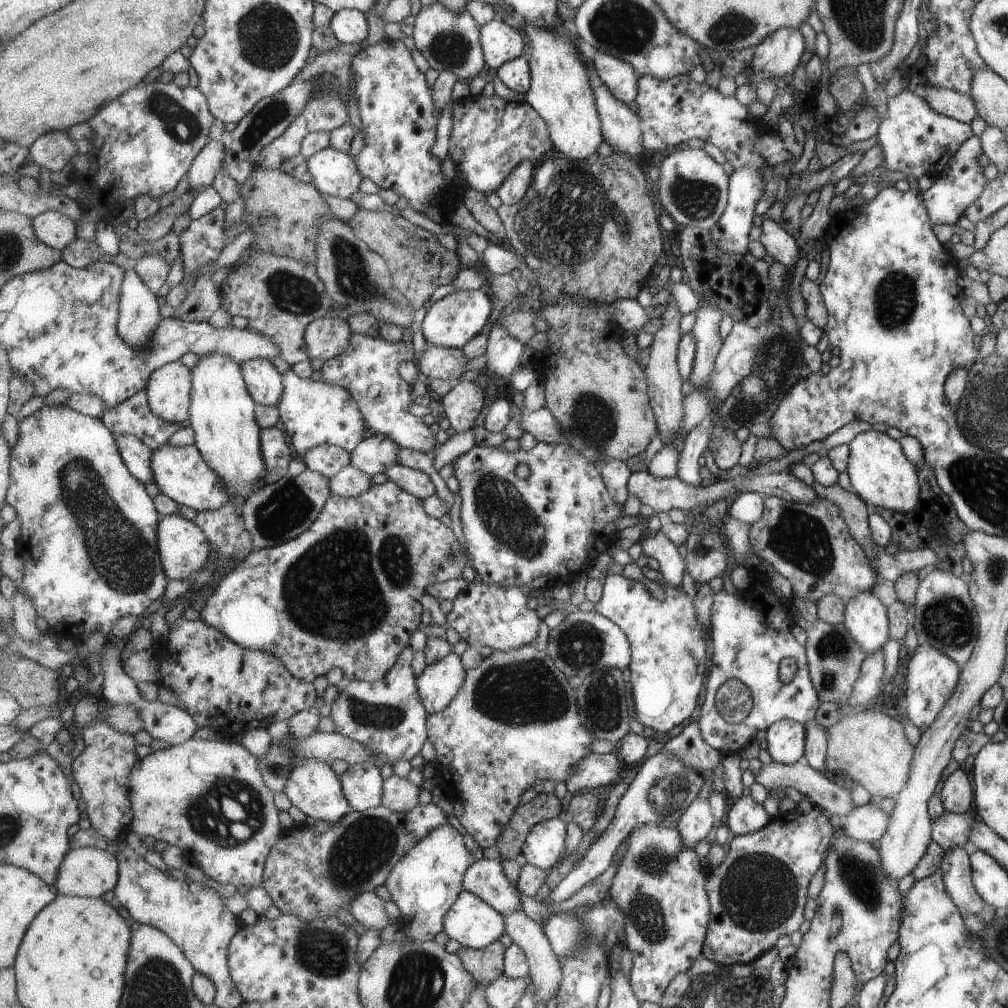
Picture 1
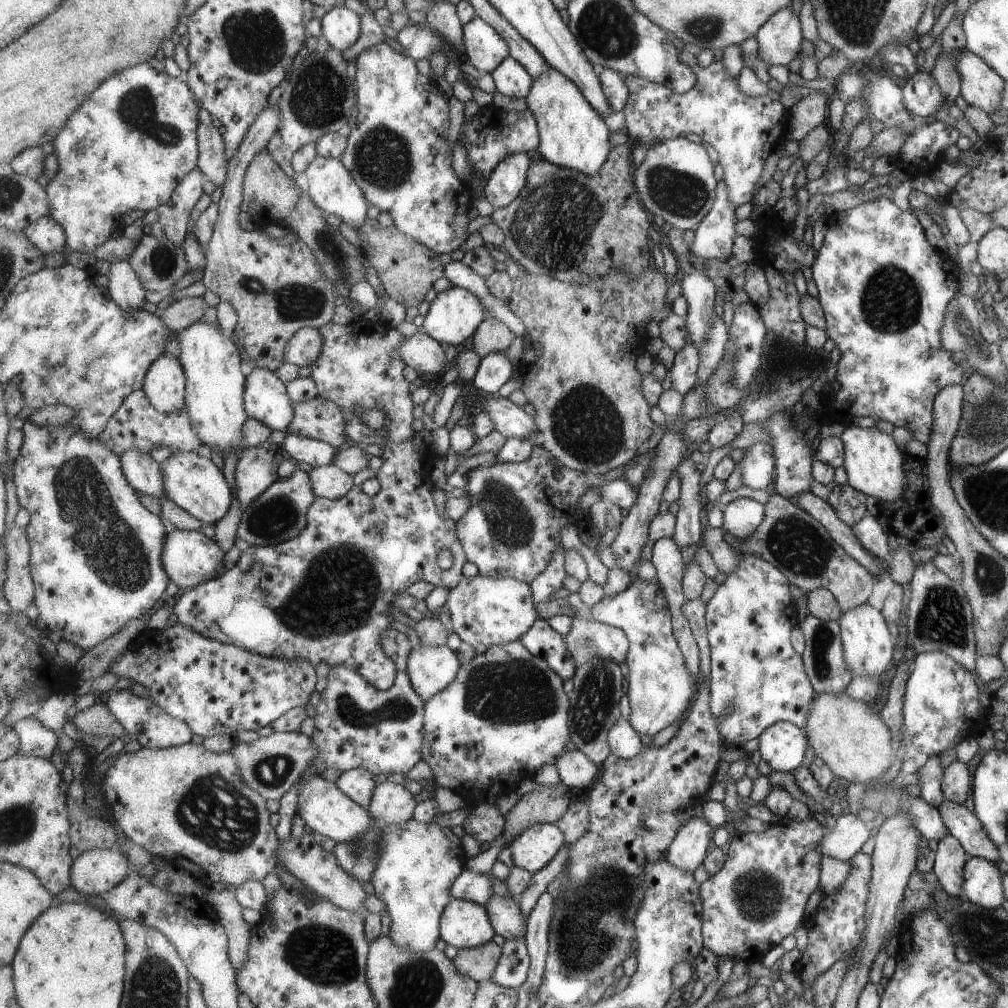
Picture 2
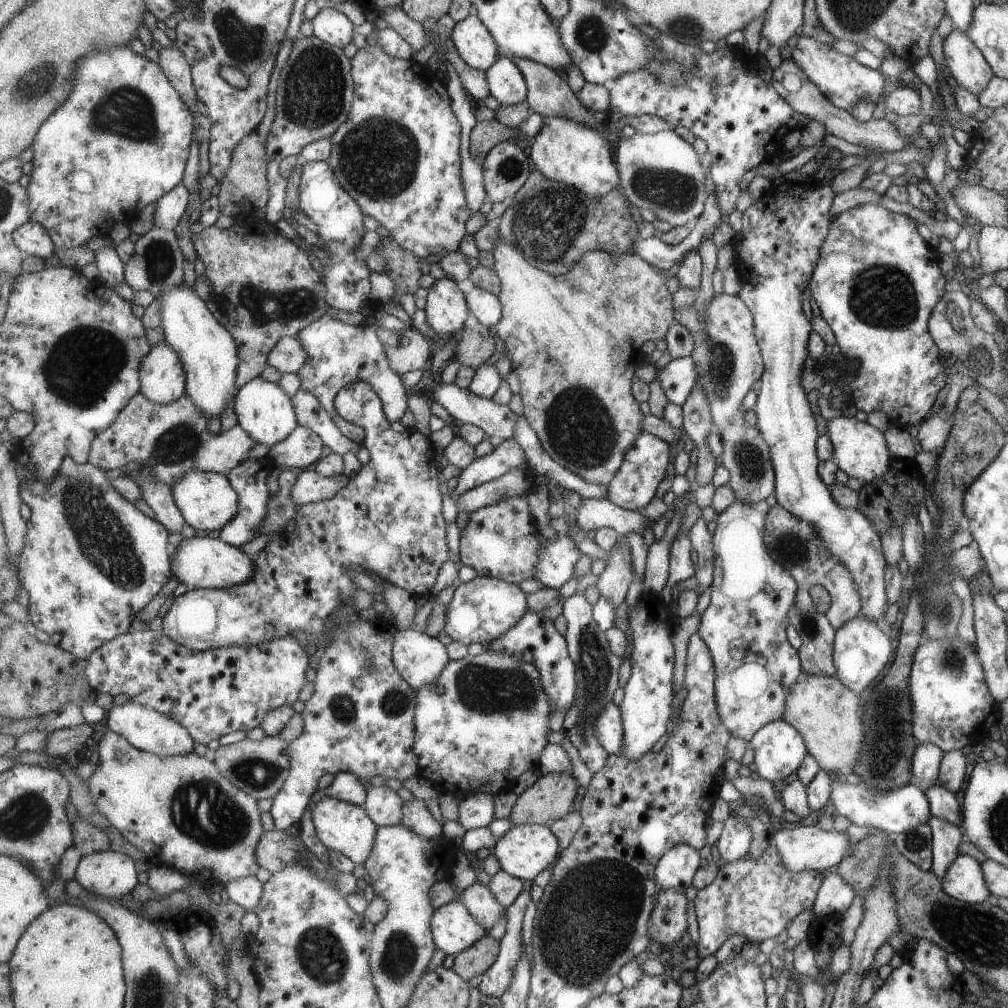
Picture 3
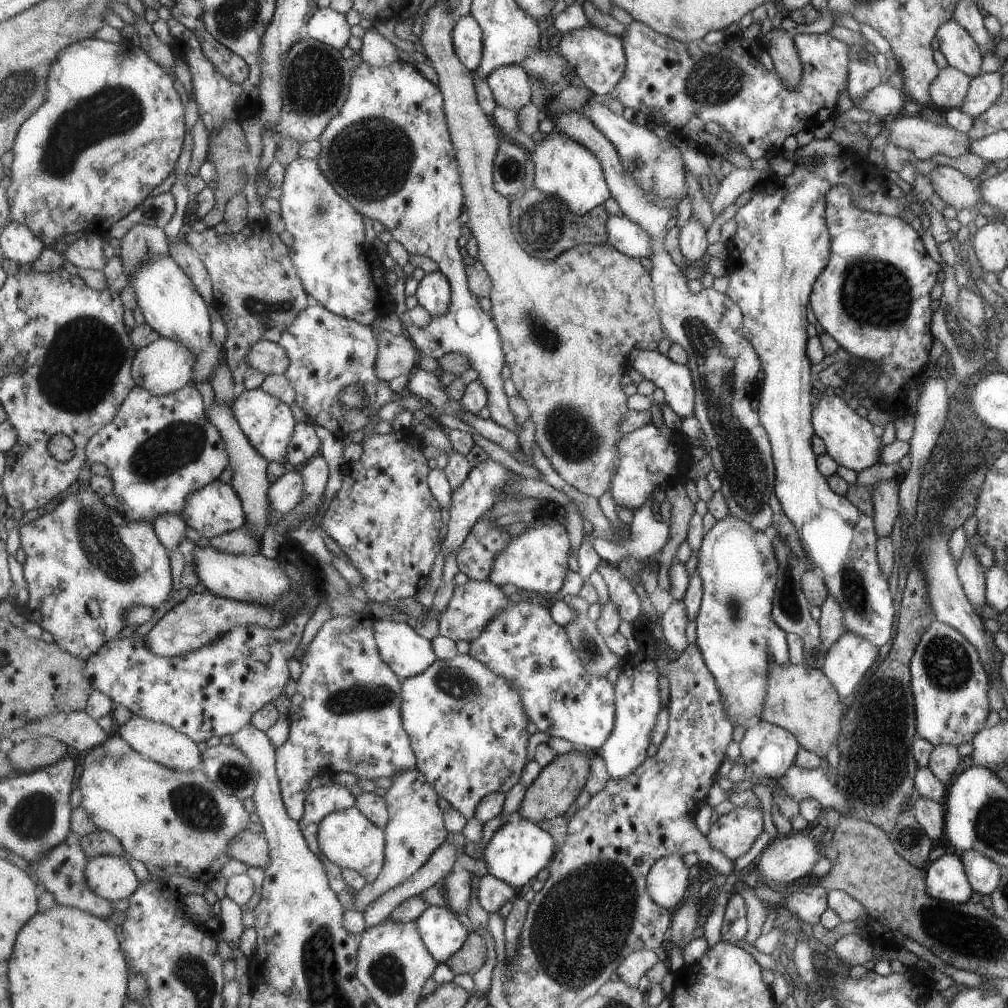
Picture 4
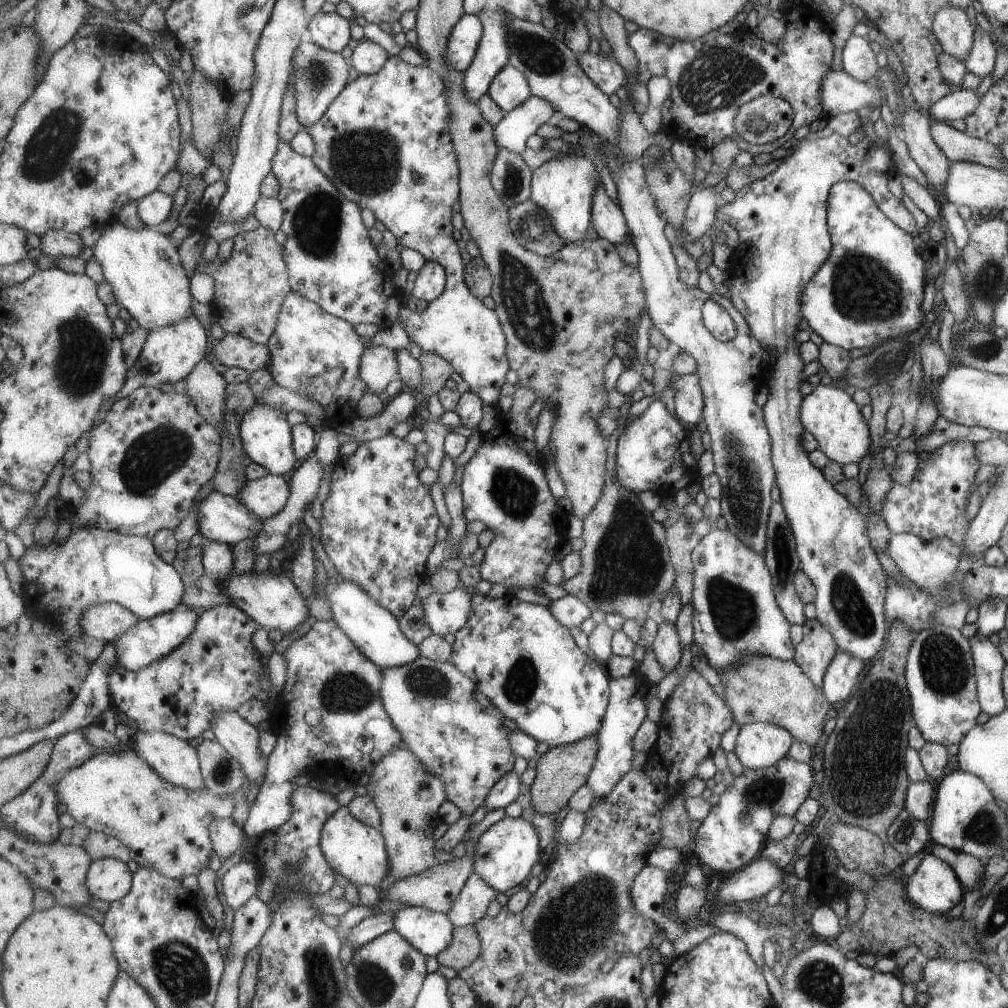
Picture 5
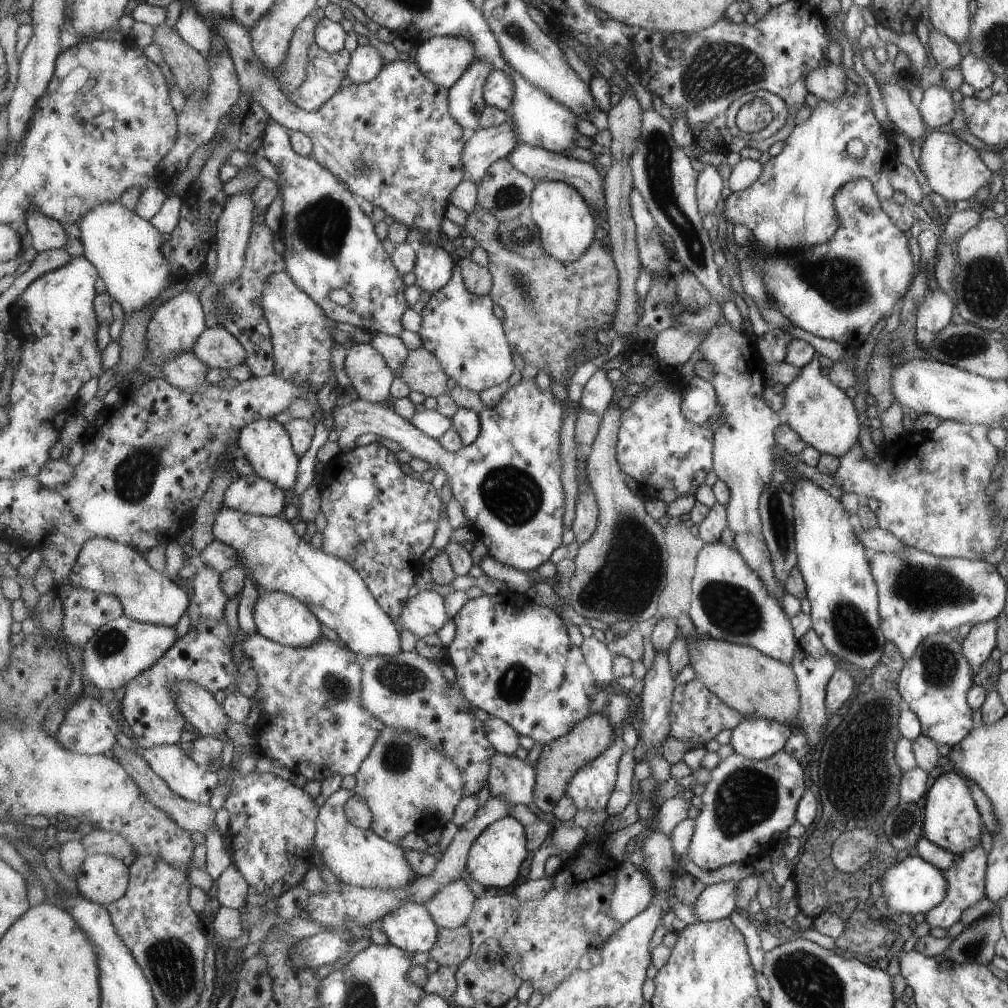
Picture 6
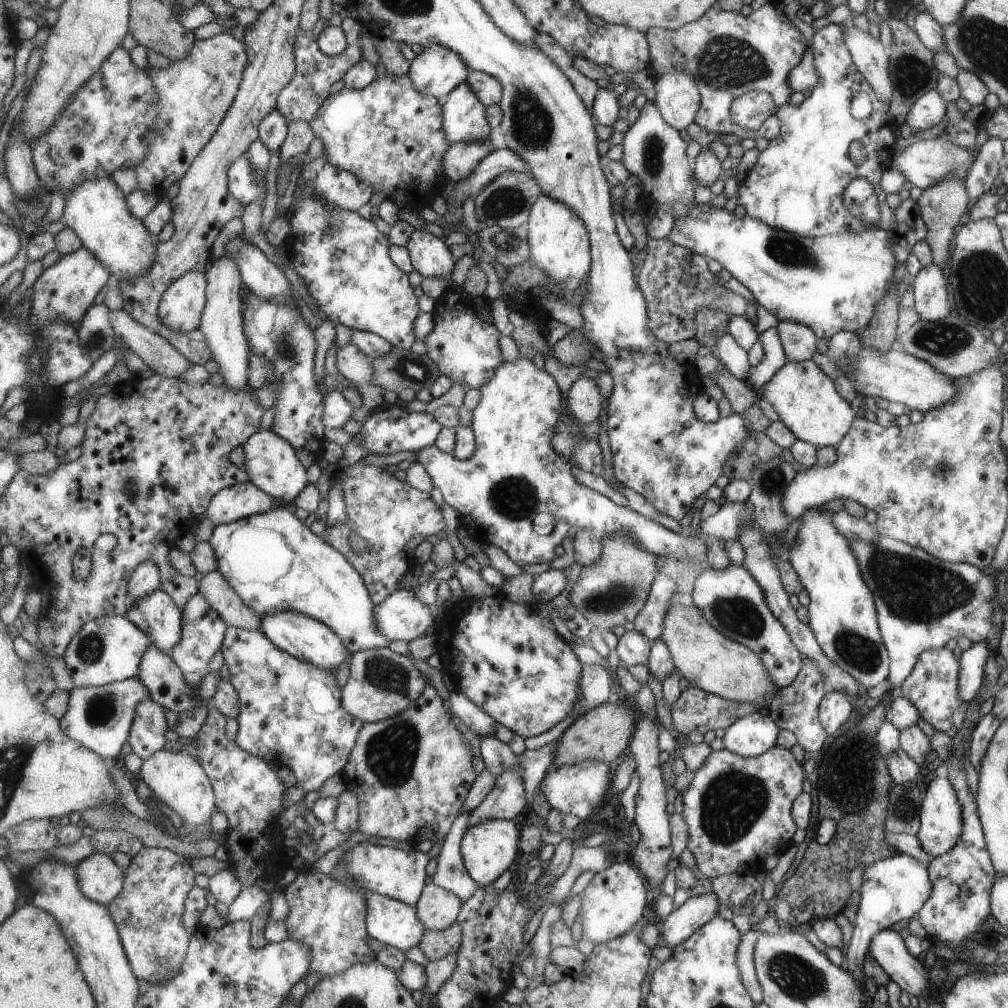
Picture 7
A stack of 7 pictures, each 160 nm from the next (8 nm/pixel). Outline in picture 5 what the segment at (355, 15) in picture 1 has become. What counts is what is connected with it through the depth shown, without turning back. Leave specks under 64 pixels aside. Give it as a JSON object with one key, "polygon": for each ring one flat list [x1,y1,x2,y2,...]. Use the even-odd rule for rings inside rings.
{"polygon":[[319,11,309,21,308,28,313,43,340,53,351,42,351,22,338,12]]}

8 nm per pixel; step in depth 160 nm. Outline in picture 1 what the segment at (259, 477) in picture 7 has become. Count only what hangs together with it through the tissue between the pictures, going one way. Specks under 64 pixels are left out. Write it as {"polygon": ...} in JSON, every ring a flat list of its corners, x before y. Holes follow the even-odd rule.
{"polygon":[[264,358,249,359,242,363,246,383,258,405,278,407,284,393,282,372]]}

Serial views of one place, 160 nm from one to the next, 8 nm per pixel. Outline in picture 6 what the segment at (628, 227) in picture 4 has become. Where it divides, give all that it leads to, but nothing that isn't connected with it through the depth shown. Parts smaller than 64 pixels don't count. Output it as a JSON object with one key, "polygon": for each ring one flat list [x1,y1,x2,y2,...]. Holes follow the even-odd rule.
{"polygon":[[527,143,521,144,510,154,509,159,519,170,531,175,536,181,565,181,573,185,584,197,591,207,596,220,603,225,608,224,608,206,606,205,605,175,601,174,593,164,582,162,572,157,558,155,550,150,534,147]]}

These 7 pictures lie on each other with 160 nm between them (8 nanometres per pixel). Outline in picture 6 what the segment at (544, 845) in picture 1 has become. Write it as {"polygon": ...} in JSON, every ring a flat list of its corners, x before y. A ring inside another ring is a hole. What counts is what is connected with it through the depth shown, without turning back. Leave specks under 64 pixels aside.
{"polygon":[[507,815,490,824,471,847,468,870,472,878,487,888,503,890,521,878,521,864,529,854,526,826]]}

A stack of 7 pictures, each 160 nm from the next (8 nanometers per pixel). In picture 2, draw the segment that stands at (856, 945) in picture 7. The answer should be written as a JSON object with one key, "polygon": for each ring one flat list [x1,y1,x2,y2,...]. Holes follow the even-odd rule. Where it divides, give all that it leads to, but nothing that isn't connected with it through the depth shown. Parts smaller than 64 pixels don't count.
{"polygon":[[968,857,962,868,963,884,961,898,983,908,997,908,1003,902,1003,874,997,871,995,863,985,860,983,857]]}

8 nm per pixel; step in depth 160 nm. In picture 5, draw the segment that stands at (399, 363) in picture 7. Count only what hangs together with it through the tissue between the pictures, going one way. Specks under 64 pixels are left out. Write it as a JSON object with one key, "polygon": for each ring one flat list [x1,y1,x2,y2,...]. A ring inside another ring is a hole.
{"polygon":[[423,352,418,359,424,370,424,385,419,393,426,397,438,394,445,382,451,378,451,374,456,372,454,366,437,353]]}

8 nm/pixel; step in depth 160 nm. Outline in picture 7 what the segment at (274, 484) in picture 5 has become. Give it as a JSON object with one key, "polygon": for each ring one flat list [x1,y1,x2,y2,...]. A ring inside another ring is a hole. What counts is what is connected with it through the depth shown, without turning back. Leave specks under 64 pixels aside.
{"polygon":[[249,480,249,482,245,482,245,484,236,484,235,486,230,486,218,492,211,501,206,515,214,522,215,526,219,526,267,512,274,508,273,504,275,504,275,497,271,496,271,493,263,491,262,488,257,488,257,486]]}

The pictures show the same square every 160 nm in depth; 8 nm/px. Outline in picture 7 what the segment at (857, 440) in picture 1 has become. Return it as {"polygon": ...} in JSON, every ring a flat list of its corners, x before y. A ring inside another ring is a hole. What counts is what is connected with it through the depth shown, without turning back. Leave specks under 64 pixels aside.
{"polygon":[[811,359,799,362,786,360,763,384,759,398,763,398,778,415,781,421,796,439,808,442,815,448,837,447,839,440,846,436,849,426,854,422,856,414,849,408,832,382]]}

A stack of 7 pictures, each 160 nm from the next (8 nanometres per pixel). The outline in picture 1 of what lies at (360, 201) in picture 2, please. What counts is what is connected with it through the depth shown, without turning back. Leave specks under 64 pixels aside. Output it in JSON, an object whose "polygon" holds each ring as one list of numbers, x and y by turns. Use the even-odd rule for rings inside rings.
{"polygon":[[331,146,310,156,308,165,313,184,323,194,352,200,363,182,356,158]]}

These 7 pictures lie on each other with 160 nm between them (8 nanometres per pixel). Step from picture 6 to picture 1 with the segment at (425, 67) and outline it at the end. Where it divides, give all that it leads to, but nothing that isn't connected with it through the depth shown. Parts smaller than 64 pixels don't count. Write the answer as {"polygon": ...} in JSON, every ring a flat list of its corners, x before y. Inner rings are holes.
{"polygon":[[498,17,482,25,482,47,487,66,500,69,506,62,524,55,526,42,522,32]]}

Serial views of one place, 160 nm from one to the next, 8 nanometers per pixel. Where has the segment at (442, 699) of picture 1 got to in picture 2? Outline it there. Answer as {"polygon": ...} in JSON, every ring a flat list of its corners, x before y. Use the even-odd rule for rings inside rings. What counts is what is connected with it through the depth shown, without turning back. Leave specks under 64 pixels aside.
{"polygon":[[421,642,417,650,411,651,408,661,412,684,424,701,449,687,461,668,457,652,447,645,434,647]]}

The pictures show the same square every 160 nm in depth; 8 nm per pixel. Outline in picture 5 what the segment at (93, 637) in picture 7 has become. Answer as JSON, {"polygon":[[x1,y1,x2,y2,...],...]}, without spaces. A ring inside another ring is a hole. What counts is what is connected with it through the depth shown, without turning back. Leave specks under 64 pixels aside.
{"polygon":[[177,608,171,612,154,616,150,619,141,619,133,625,125,634,116,638,117,656,119,663,126,669,136,671,149,666,155,660,170,655,176,648,179,648,193,634,198,626,198,620,202,614,190,608]]}

